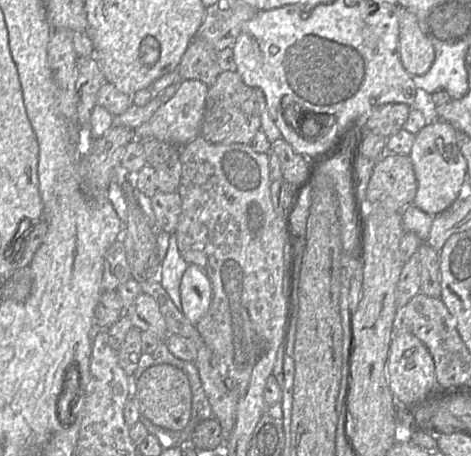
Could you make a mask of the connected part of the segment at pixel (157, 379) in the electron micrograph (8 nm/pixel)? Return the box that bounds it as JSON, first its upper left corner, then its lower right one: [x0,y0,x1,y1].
[136,364,192,431]

